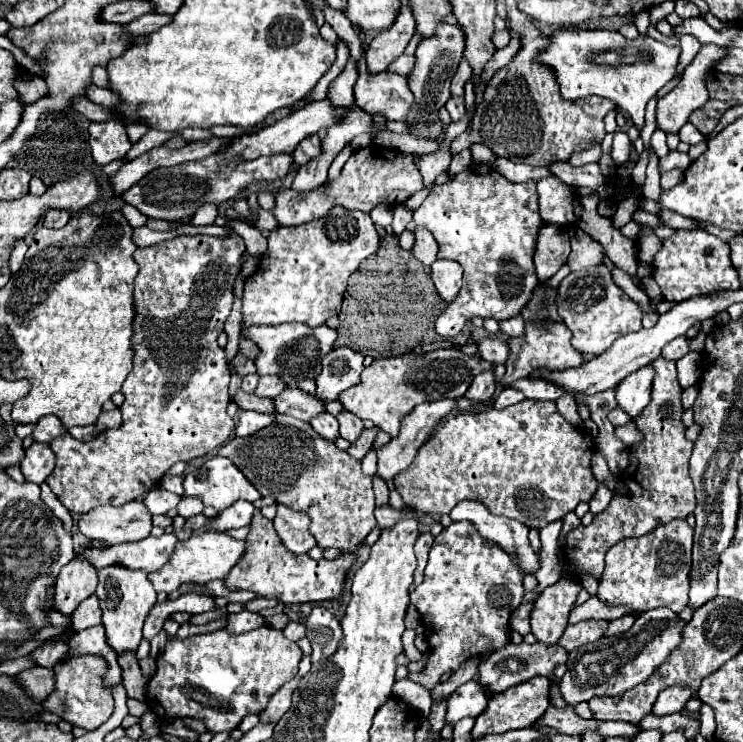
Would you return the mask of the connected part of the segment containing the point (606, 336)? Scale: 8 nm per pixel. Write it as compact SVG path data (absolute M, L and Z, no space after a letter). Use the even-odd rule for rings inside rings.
M605 264L571 272L567 278L563 278L557 292L557 312L563 324L573 332L571 344L581 354L593 356L605 352L619 336L641 330L643 318L641 308L613 282L611 272Z

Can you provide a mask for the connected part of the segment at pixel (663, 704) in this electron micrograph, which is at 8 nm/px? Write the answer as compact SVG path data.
M679 684L669 686L659 694L659 698L657 698L655 706L653 706L653 712L659 714L659 716L675 714L687 704L687 700L691 696L693 696L693 690L689 690L689 686L679 686Z

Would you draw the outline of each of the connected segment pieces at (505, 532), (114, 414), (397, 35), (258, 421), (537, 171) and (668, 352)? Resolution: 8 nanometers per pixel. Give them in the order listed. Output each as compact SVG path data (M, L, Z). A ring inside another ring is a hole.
M477 500L459 502L449 516L453 522L459 522L459 520L471 522L483 538L495 542L497 546L501 546L501 550L517 558L517 566L521 566L523 574L531 574L531 576L537 574L539 556L533 552L527 538L529 530L521 526L521 522L505 516L495 516Z
M119 408L107 412L101 412L96 422L99 432L112 428L118 428L121 424L122 415Z
M405 6L395 20L395 24L373 38L365 52L369 74L379 74L387 70L387 66L405 50L411 36L415 32L415 18L411 10Z
M241 412L239 414L239 426L235 428L235 434L249 436L257 430L263 430L273 422L273 416L269 414L257 414L257 412Z
M497 158L493 168L503 174L509 182L525 182L525 180L541 180L545 176L549 176L551 172L547 168L535 168L535 166L527 166L527 164L515 164L511 160L505 158Z
M681 336L681 338L675 338L673 342L665 344L661 356L667 358L667 360L679 360L679 358L683 358L687 352L689 352L689 342L687 342L685 336Z

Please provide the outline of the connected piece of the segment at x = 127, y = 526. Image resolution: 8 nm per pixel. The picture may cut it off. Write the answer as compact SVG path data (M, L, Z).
M141 500L125 506L97 506L83 514L77 524L79 532L89 540L99 540L105 546L119 542L135 542L151 532L151 514Z

